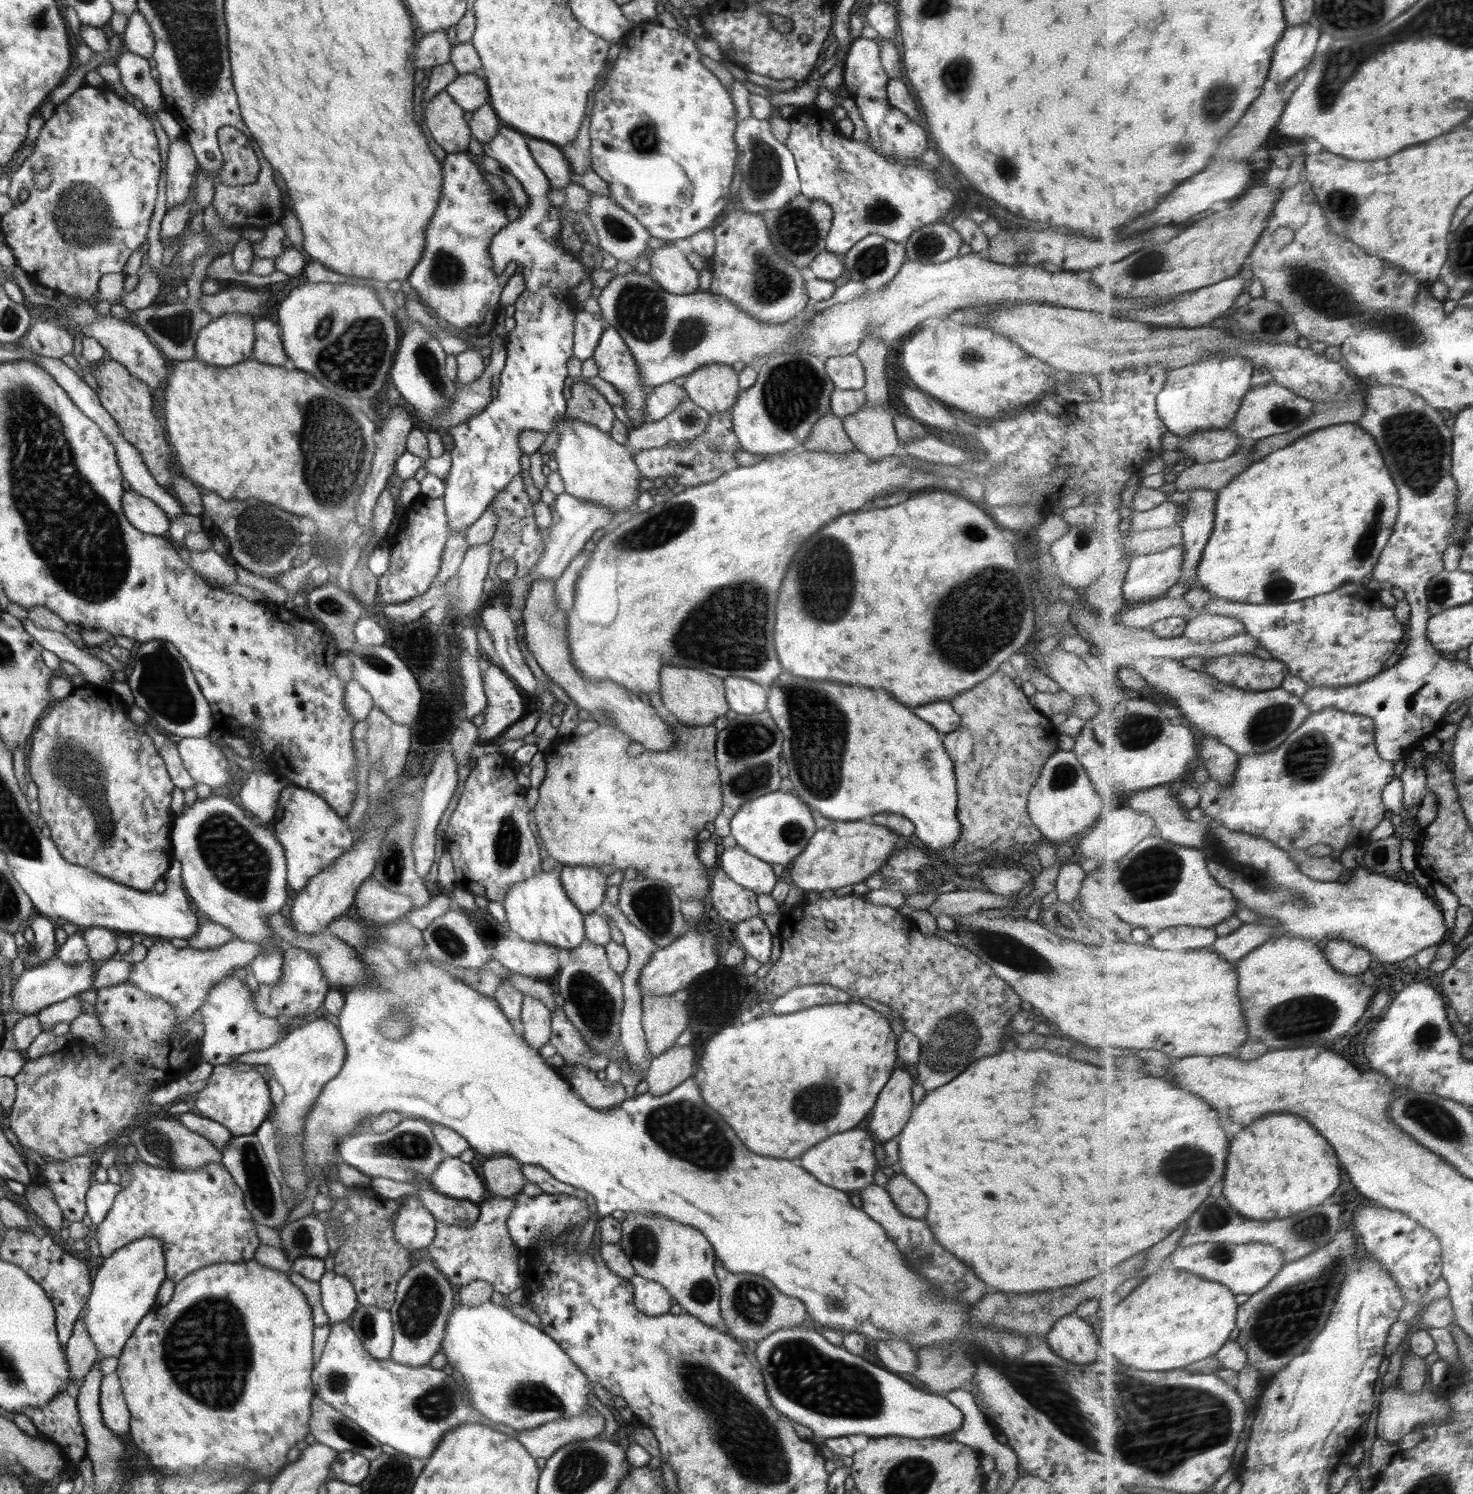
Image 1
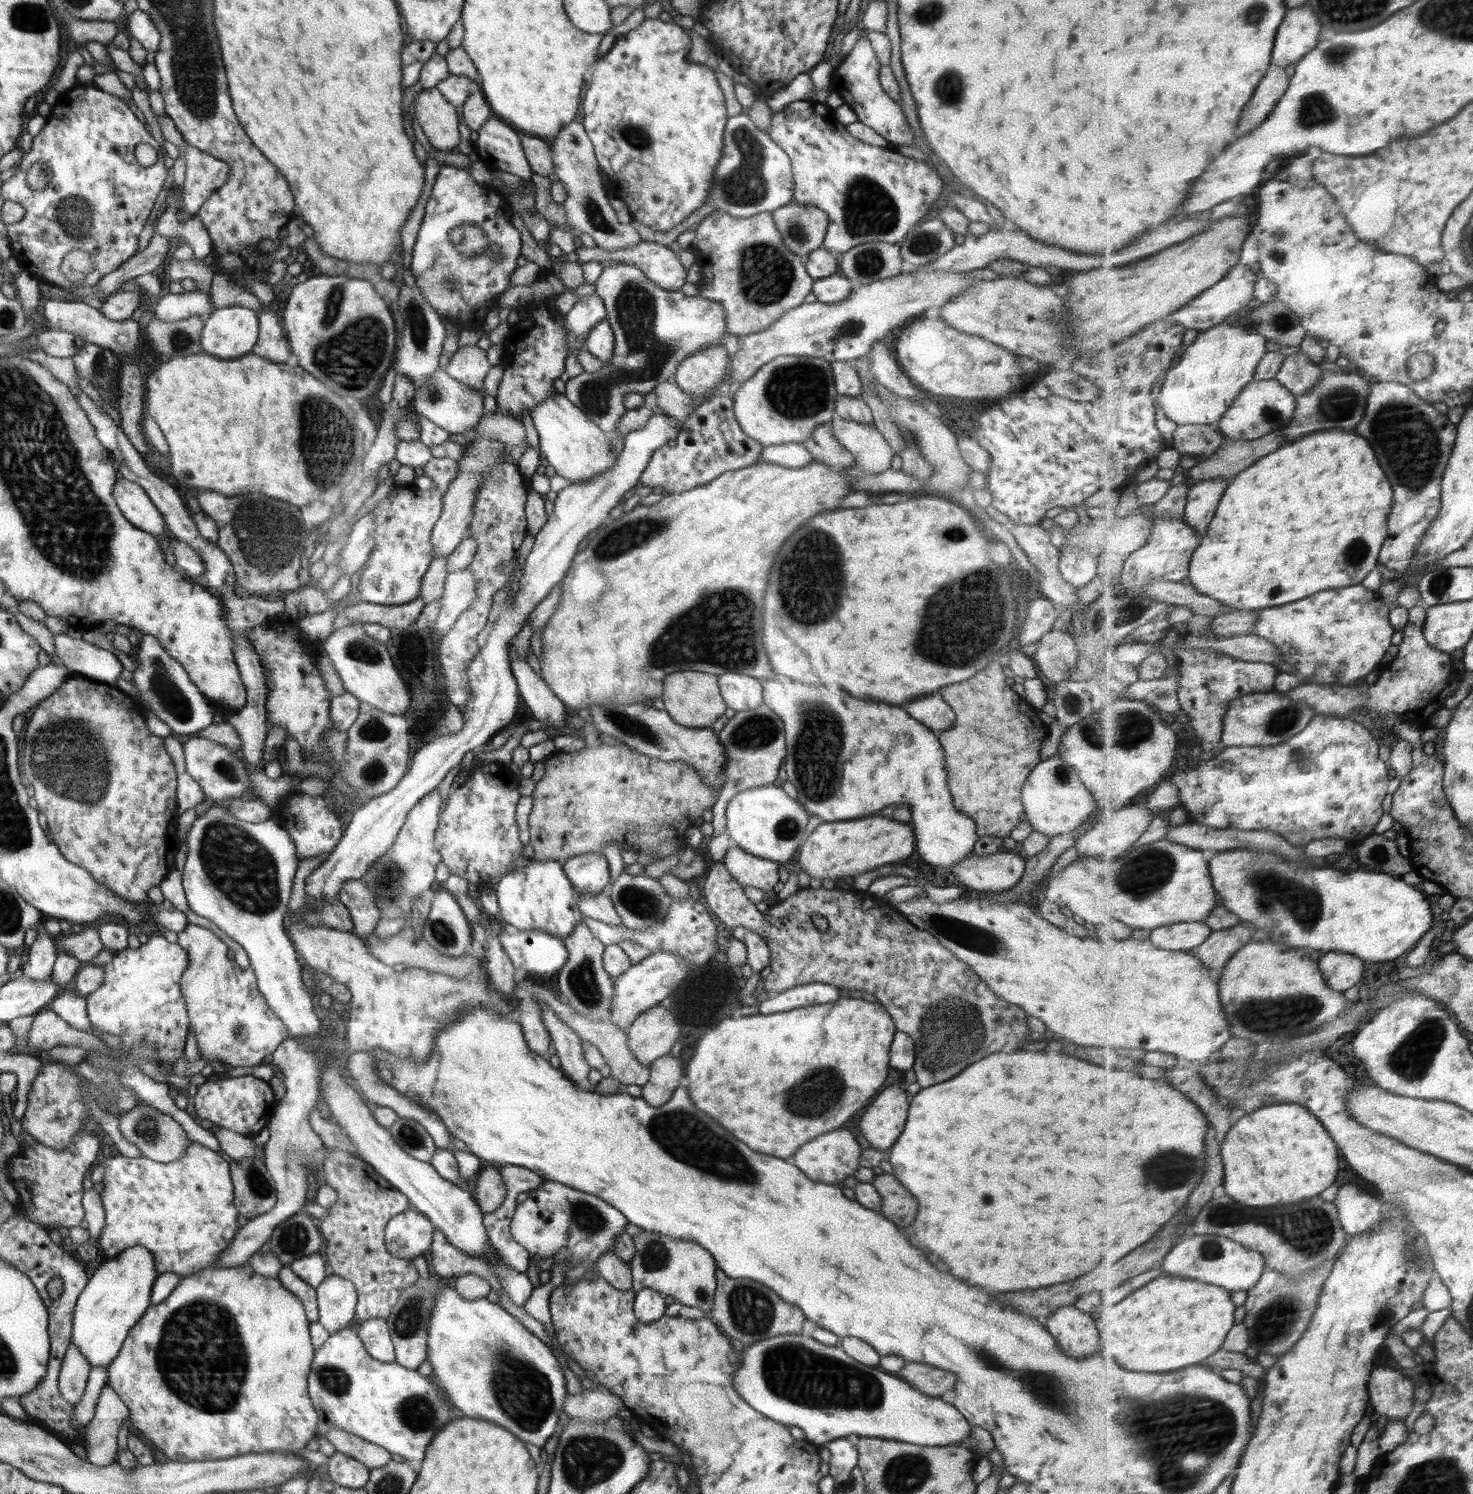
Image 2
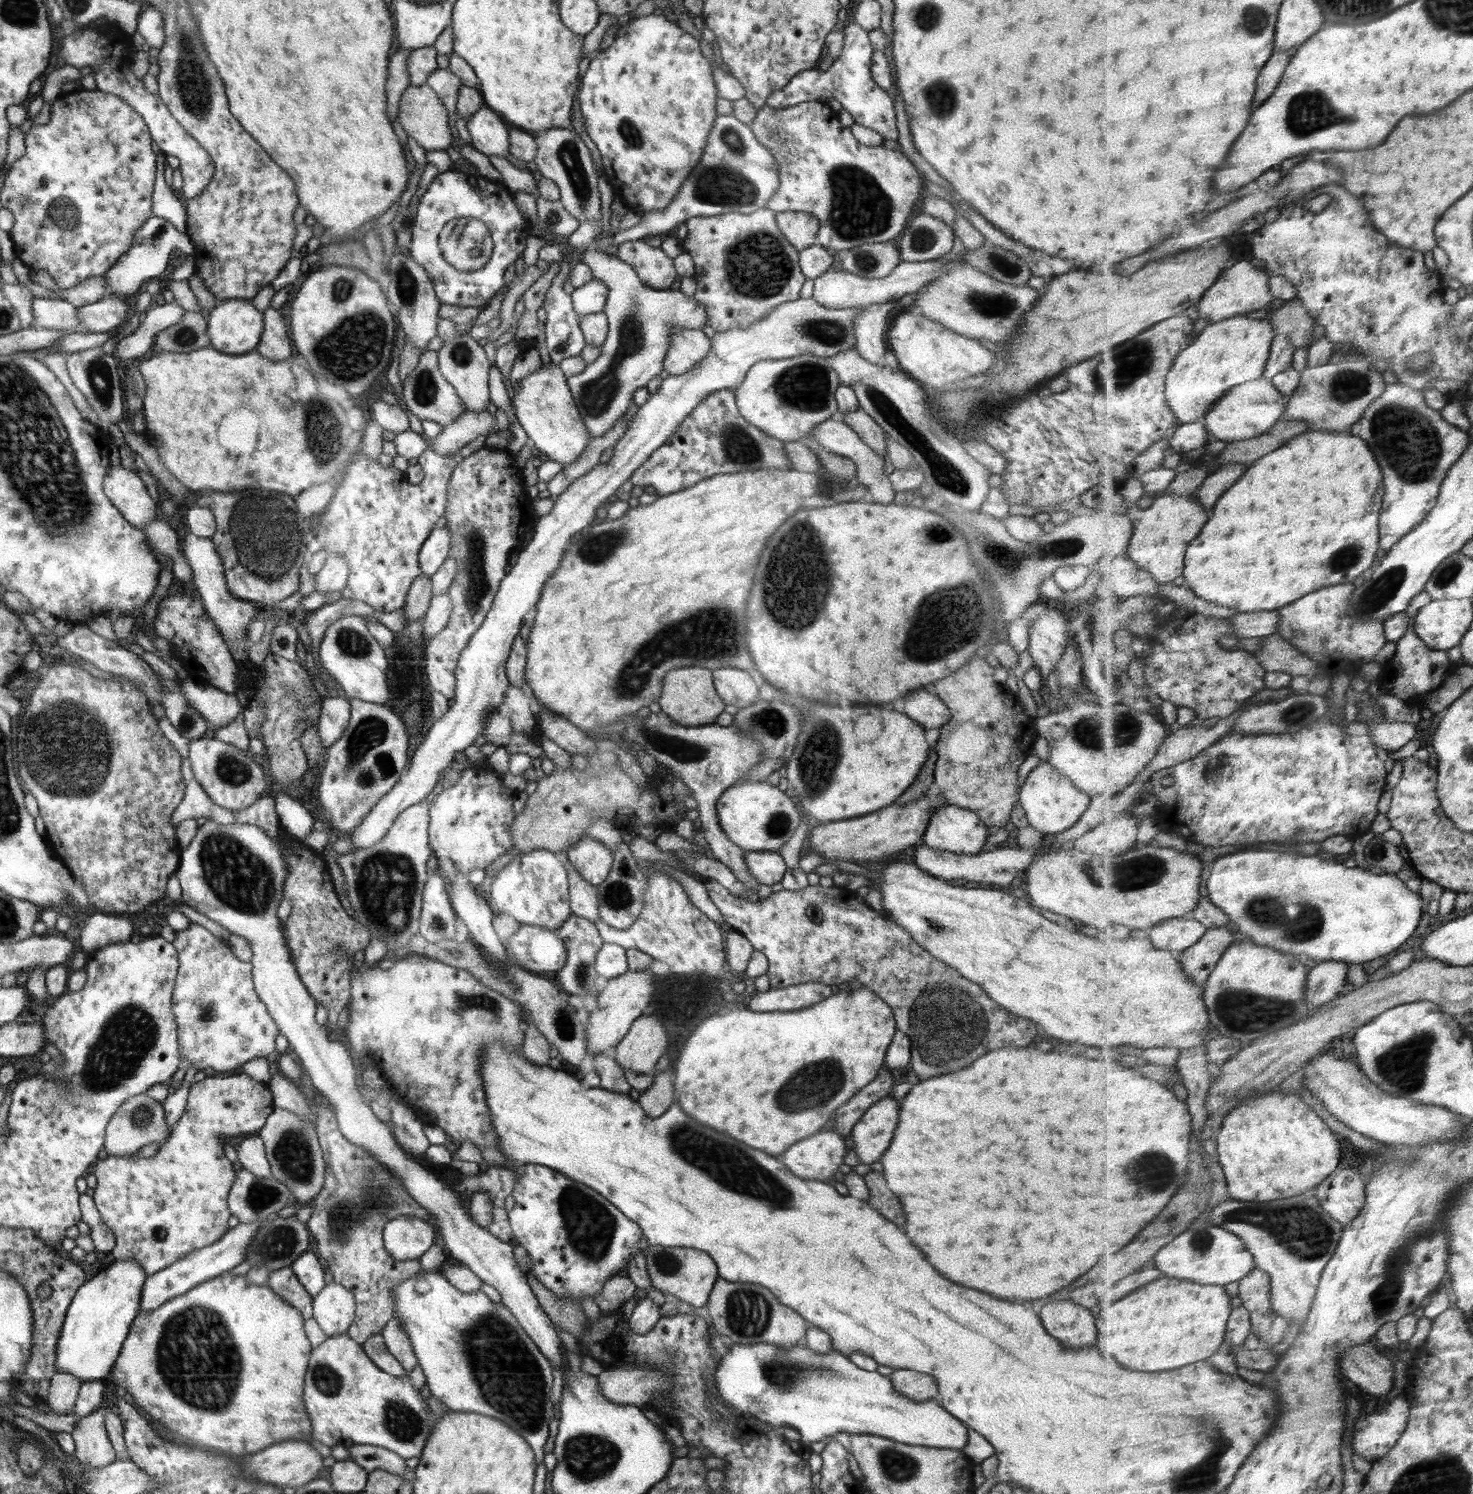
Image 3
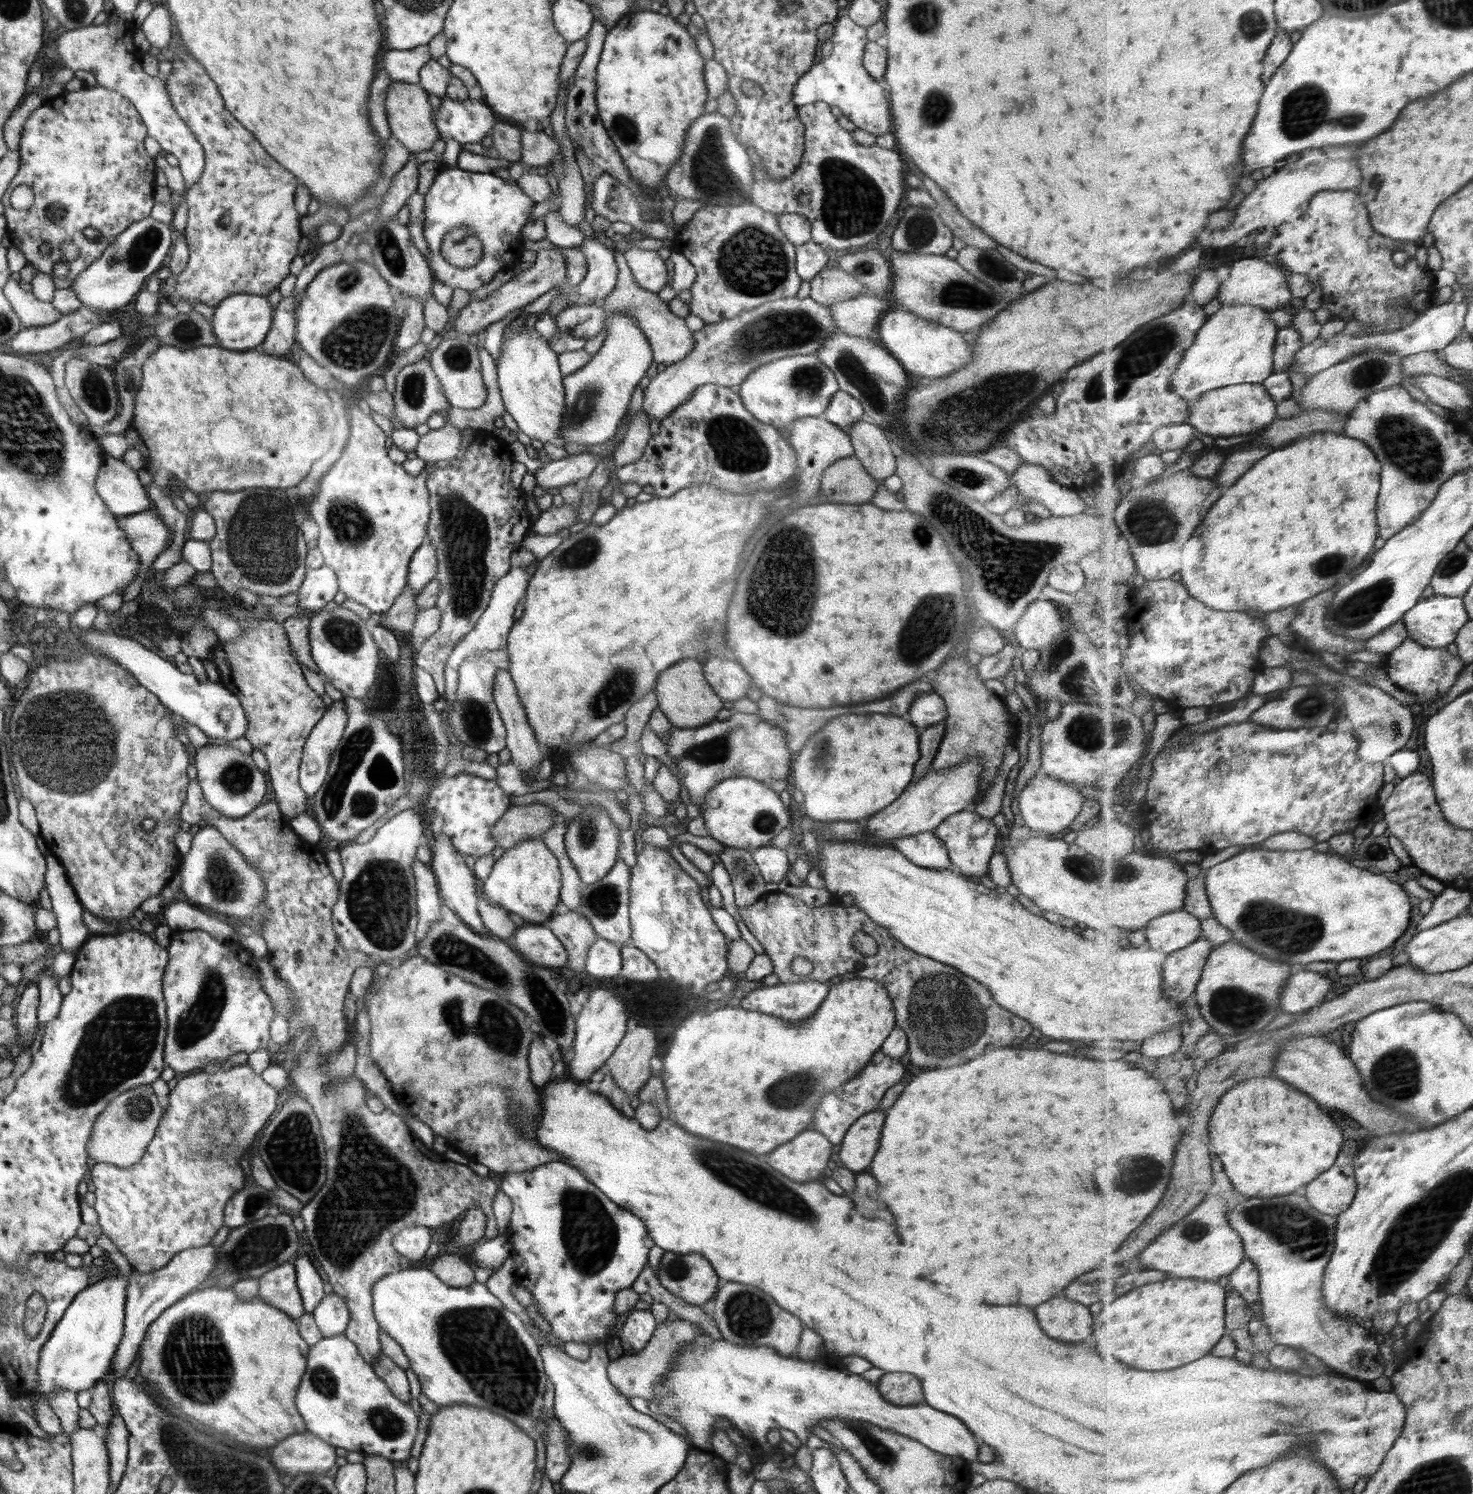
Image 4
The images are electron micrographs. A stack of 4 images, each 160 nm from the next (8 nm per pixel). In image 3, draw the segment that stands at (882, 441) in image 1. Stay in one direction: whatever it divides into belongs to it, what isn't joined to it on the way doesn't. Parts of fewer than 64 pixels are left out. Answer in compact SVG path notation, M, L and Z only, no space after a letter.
M829 418L821 422L809 435L829 453L834 453L854 462L857 468L857 482L865 484L868 490L868 498L874 503L893 503L896 491L892 488L888 475L884 474L883 458L869 444L866 444L857 434L840 418Z

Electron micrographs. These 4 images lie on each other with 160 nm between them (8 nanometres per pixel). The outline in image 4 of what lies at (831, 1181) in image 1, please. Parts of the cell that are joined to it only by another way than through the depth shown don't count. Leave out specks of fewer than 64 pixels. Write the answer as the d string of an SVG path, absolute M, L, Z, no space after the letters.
M804 1130L784 1146L778 1146L768 1156L768 1164L794 1182L817 1181L826 1170L832 1147L824 1134Z

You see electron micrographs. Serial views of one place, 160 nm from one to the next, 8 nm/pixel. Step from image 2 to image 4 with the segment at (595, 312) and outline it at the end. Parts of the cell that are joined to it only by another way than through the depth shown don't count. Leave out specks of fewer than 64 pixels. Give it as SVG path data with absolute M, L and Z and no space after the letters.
M588 206L585 216L578 228L584 234L579 249L586 257L587 273L582 282L575 286L575 291L580 295L583 305L601 305L615 289L619 268L612 245L604 239L593 239L595 231L591 225L596 217L594 209Z

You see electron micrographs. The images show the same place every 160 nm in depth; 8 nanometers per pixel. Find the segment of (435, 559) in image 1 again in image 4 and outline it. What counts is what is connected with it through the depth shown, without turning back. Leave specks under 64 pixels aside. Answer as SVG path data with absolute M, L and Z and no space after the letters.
M348 398L347 413L351 433L340 459L332 465L330 472L322 476L320 490L310 502L310 514L320 528L317 547L323 554L324 565L336 574L338 590L346 599L364 605L371 612L384 614L406 587L408 564L417 548L427 538L430 520L430 493L426 484L432 468L448 468L454 462L426 462L420 474L410 475L401 464L391 461L387 455L386 435L366 415L356 401Z

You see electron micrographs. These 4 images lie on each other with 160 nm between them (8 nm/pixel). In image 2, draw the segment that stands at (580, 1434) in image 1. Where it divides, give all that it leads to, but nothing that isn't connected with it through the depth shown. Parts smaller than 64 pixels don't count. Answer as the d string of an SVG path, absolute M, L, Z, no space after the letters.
M597 1379L592 1381L593 1389L583 1389L582 1393L577 1395L567 1395L563 1413L567 1418L604 1422L625 1406L619 1396L599 1384Z

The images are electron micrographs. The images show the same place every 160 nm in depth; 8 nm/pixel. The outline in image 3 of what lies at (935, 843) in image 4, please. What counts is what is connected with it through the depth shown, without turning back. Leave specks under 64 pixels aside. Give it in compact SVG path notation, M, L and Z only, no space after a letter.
M920 842L916 847L913 862L918 868L926 871L928 874L939 878L940 880L968 880L970 882L978 882L984 886L994 886L1002 888L1012 884L1012 880L1016 878L1017 872L1024 872L1027 866L1033 860L1036 850L1033 848L1010 848L983 850L977 855L963 855L940 850L939 848L930 848Z

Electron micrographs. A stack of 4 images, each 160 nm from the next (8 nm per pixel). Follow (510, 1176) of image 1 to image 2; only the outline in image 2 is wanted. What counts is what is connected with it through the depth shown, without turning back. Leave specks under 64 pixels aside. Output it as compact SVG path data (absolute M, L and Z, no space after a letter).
M490 1165L479 1170L478 1182L476 1182L476 1190L473 1194L477 1205L483 1212L485 1218L488 1214L493 1213L505 1199L506 1186L502 1182L502 1176L497 1165Z

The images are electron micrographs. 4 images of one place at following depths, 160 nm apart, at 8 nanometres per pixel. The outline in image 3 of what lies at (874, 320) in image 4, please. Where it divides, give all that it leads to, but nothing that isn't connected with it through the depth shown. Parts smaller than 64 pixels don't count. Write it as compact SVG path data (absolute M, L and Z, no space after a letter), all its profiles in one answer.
M894 301L870 304L859 310L855 318L855 349L866 361L878 366L889 363L891 357L884 347L884 331Z

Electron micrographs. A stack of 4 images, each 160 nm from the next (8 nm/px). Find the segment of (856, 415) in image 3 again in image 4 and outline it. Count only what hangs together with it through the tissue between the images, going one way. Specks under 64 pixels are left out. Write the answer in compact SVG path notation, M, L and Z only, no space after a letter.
M856 421L849 430L849 437L856 457L875 479L879 481L895 474L895 457L884 430L878 425Z

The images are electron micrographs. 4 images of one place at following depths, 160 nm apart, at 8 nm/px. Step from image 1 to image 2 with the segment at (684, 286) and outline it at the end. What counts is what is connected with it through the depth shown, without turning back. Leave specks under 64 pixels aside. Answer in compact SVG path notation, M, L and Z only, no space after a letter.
M643 241L628 248L620 248L610 252L600 247L587 248L582 245L575 248L578 255L578 263L590 261L601 262L602 264L616 264L621 262L624 265L632 265L639 268L656 286L669 291L680 291L686 282L687 270L682 266L678 253L675 253L669 246L656 243L655 241Z

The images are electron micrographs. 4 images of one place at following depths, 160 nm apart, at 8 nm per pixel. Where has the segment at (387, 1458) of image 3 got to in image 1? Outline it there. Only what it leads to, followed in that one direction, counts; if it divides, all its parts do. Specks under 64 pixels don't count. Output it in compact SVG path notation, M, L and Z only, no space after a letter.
M314 1396L309 1420L310 1434L318 1443L341 1453L360 1453L369 1461L383 1454L382 1444L361 1429L354 1421Z

